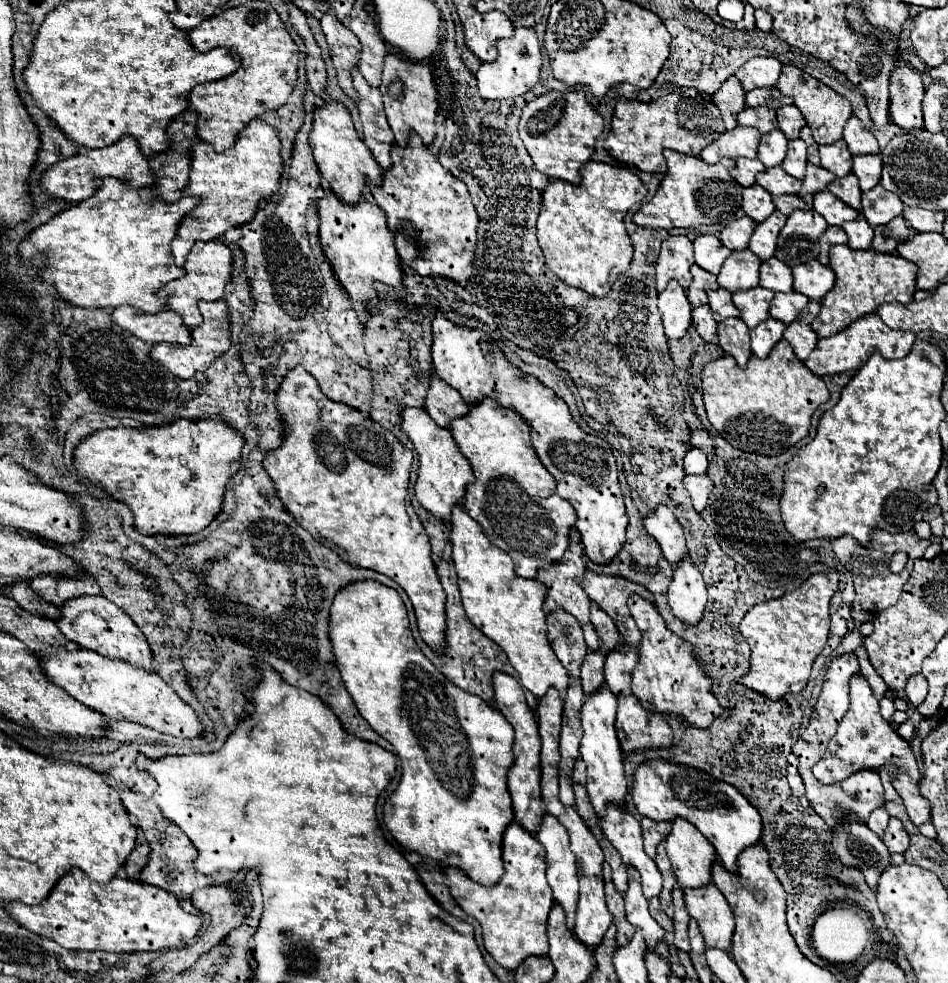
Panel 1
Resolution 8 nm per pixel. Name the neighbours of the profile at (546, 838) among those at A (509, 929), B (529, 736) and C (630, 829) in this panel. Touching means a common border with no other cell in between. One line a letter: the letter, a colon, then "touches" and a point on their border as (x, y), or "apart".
A: touches (545, 866)
B: touches (540, 823)
C: apart

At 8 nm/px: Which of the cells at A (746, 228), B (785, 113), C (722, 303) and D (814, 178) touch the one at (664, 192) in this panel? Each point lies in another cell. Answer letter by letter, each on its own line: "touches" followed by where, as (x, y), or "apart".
A: touches (732, 220)
B: apart
C: apart
D: apart

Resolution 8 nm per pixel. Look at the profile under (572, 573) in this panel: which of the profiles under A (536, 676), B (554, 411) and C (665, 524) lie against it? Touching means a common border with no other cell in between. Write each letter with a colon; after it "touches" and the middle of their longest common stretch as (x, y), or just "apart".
A: touches (544, 596)
B: touches (580, 539)
C: apart

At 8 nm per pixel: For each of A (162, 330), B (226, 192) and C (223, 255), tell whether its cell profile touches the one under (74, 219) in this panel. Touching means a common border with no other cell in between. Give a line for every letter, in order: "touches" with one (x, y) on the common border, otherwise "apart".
A: touches (138, 310)
B: touches (178, 226)
C: touches (165, 285)

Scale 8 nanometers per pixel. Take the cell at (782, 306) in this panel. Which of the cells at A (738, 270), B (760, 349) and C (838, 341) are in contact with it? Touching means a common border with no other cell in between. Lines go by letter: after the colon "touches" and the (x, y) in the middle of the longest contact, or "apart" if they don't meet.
A: apart
B: touches (778, 319)
C: apart

